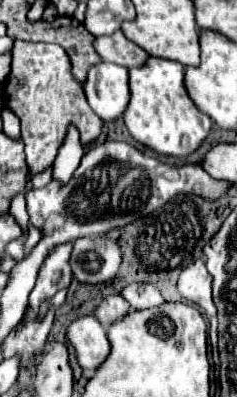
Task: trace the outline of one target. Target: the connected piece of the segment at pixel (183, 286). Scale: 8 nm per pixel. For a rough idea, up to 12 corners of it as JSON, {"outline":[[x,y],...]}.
{"outline":[[203,258],[181,270],[177,290],[203,310],[217,348],[217,308]]}

